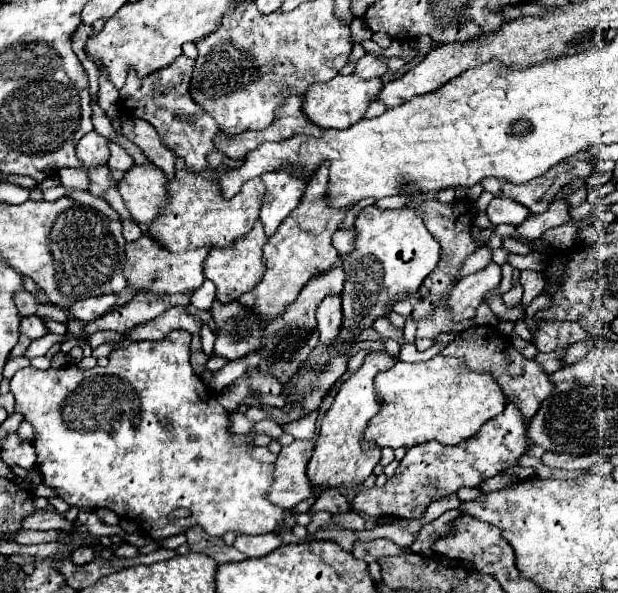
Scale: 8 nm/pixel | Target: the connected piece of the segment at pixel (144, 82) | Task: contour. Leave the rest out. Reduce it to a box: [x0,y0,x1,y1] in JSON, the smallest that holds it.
[119,54,219,172]

